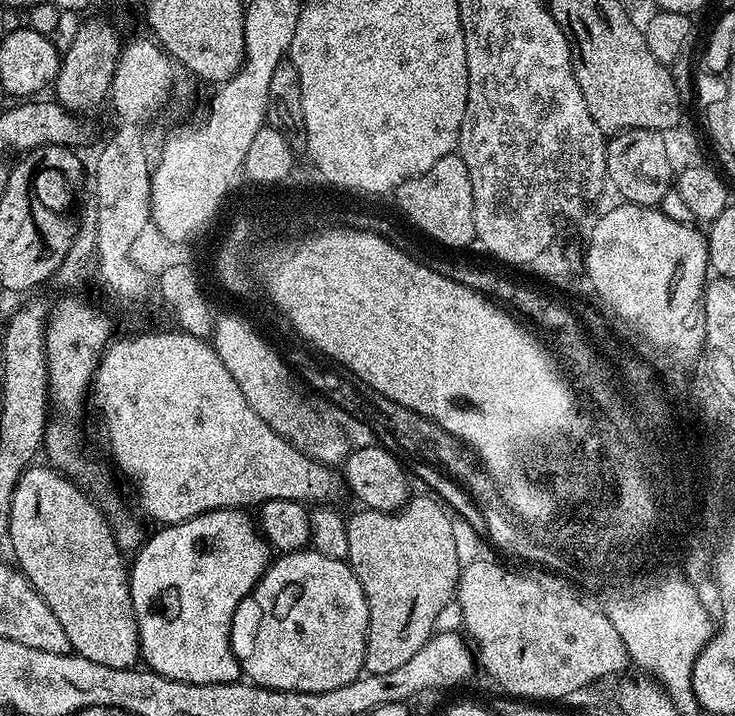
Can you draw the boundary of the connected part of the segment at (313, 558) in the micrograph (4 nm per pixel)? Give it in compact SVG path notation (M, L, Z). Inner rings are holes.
M311 550L285 552L269 563L258 583L237 606L232 616L232 652L240 664L241 673L259 688L321 692L346 686L346 682L361 675L367 633L366 598L348 563Z

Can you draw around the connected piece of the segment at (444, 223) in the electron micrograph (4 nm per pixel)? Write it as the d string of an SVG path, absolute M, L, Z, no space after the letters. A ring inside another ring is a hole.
M459 154L434 162L426 174L418 174L402 182L394 190L396 204L404 216L420 232L448 248L464 248L476 239L474 230L474 190L470 186L470 170Z

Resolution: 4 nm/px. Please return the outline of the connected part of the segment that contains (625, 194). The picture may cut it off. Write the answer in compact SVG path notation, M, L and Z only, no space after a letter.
M635 128L615 133L606 144L607 183L616 187L621 201L641 204L647 208L659 206L662 198L674 188L674 173L666 155L663 133Z

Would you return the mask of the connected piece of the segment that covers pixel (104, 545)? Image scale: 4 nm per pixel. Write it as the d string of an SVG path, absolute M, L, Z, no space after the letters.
M29 466L21 472L16 489L14 490L14 498L10 506L10 526L8 527L8 544L12 546L12 550L18 560L17 567L25 575L26 579L31 583L35 591L43 597L48 607L52 610L54 616L58 618L58 622L62 625L64 633L71 642L73 651L84 658L89 658L92 662L101 663L104 666L110 666L111 669L126 669L135 667L140 658L140 635L137 630L137 620L134 614L132 595L129 590L129 571L127 563L122 560L122 550L116 544L115 533L113 527L104 521L104 516L91 504L93 501L73 481L67 476L56 471L51 466L43 466L44 468L36 468L37 466Z

